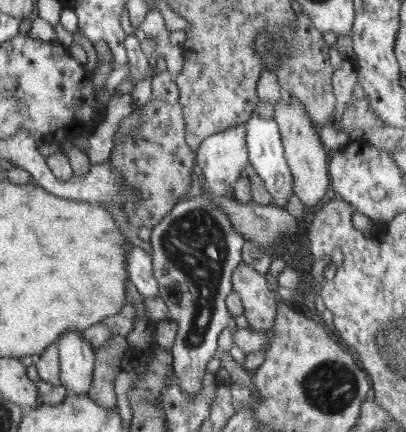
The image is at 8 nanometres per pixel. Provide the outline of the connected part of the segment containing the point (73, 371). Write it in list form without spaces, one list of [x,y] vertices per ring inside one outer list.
[[[70,330],[56,345],[60,350],[62,386],[76,395],[87,395],[95,365],[93,347],[84,340],[80,330]]]

